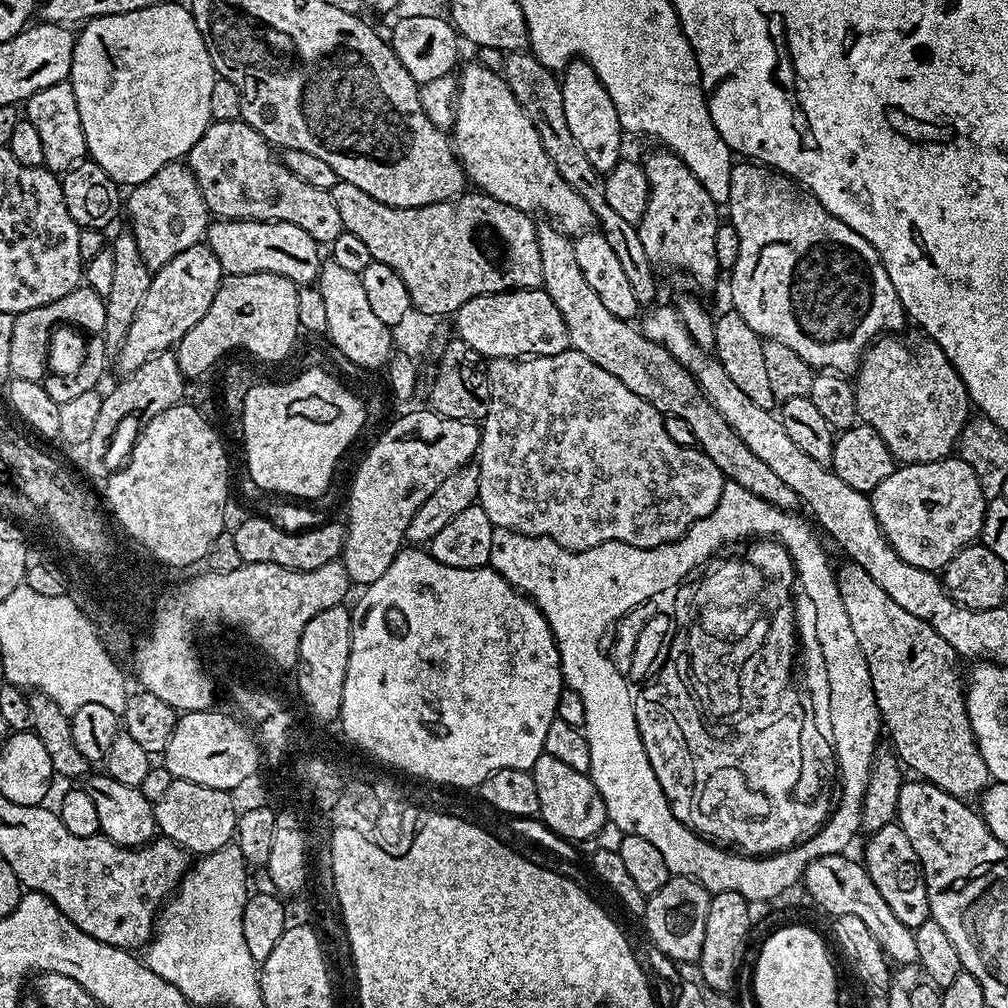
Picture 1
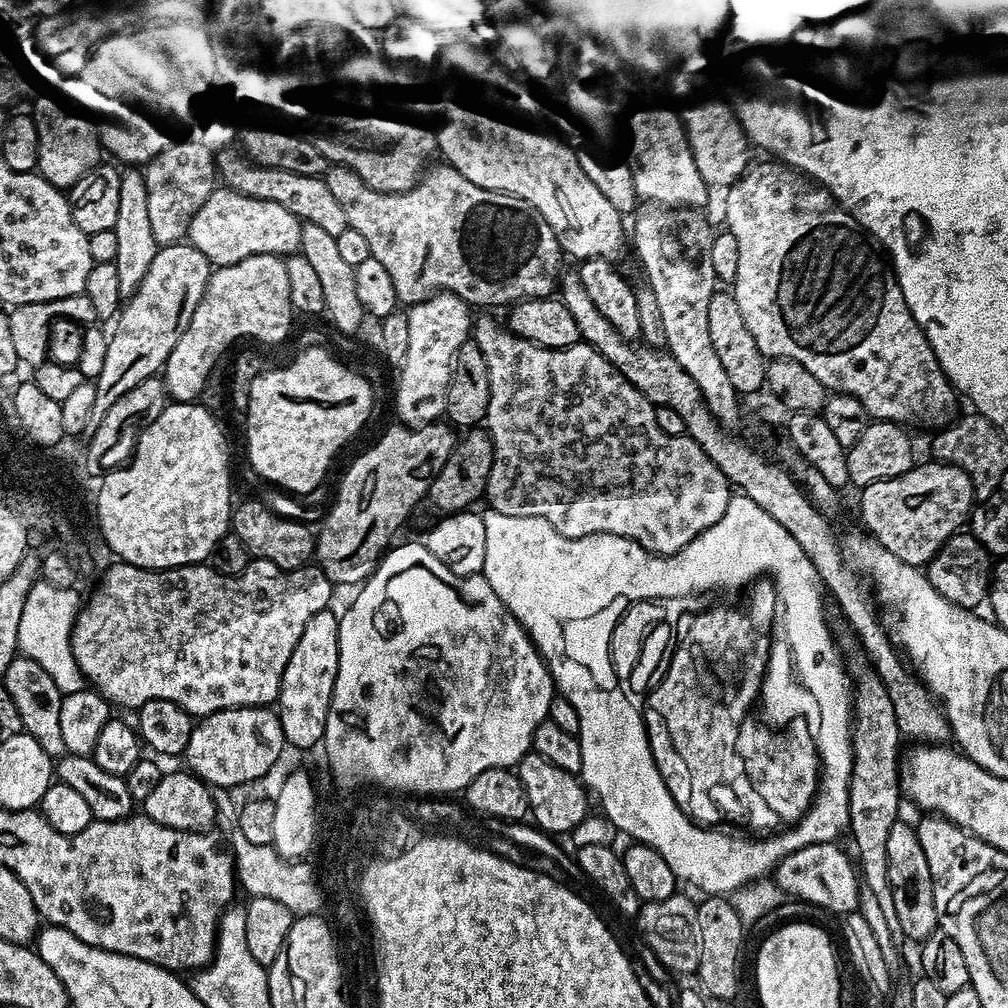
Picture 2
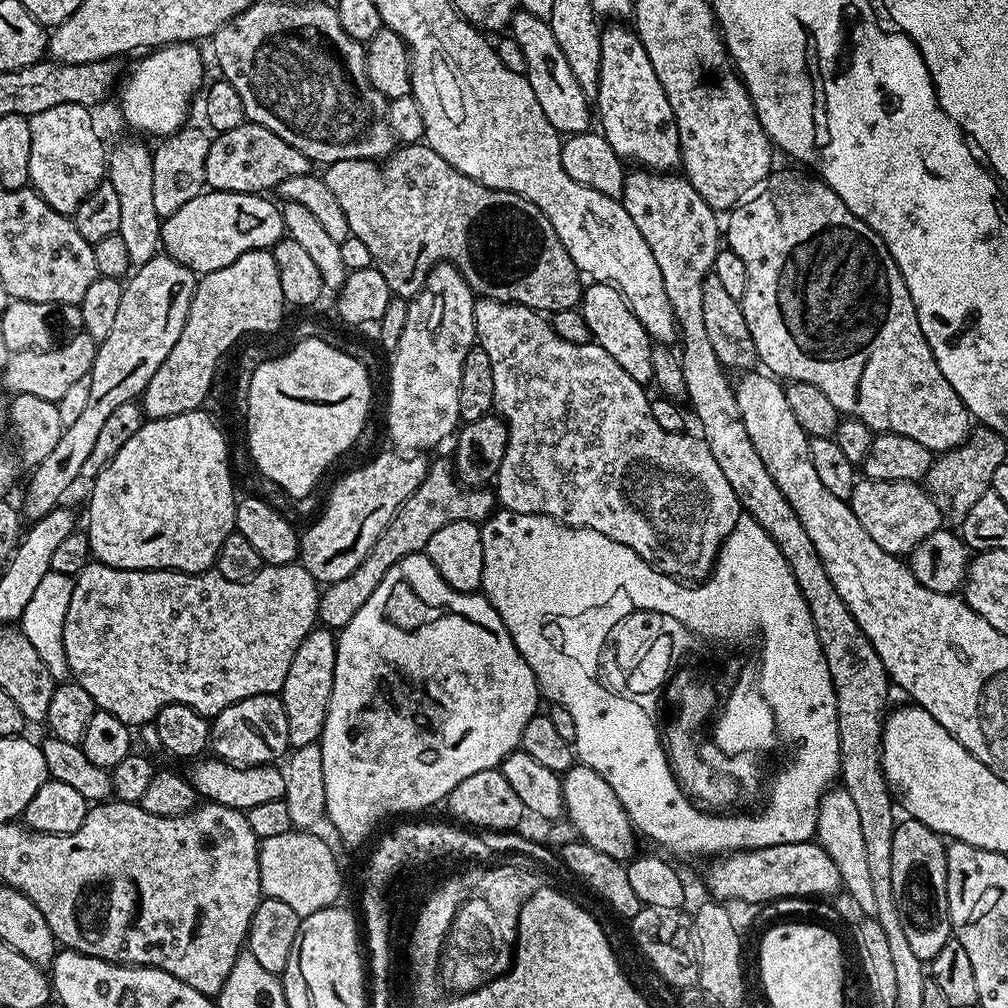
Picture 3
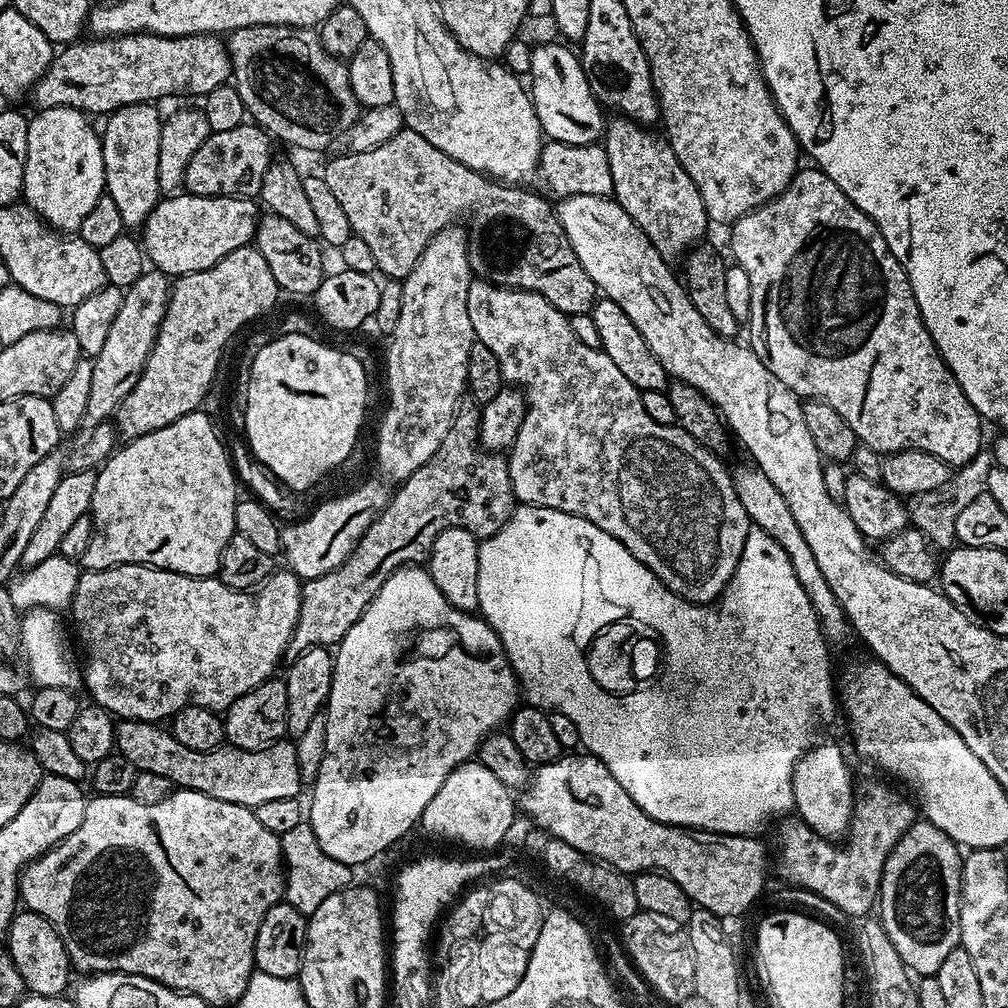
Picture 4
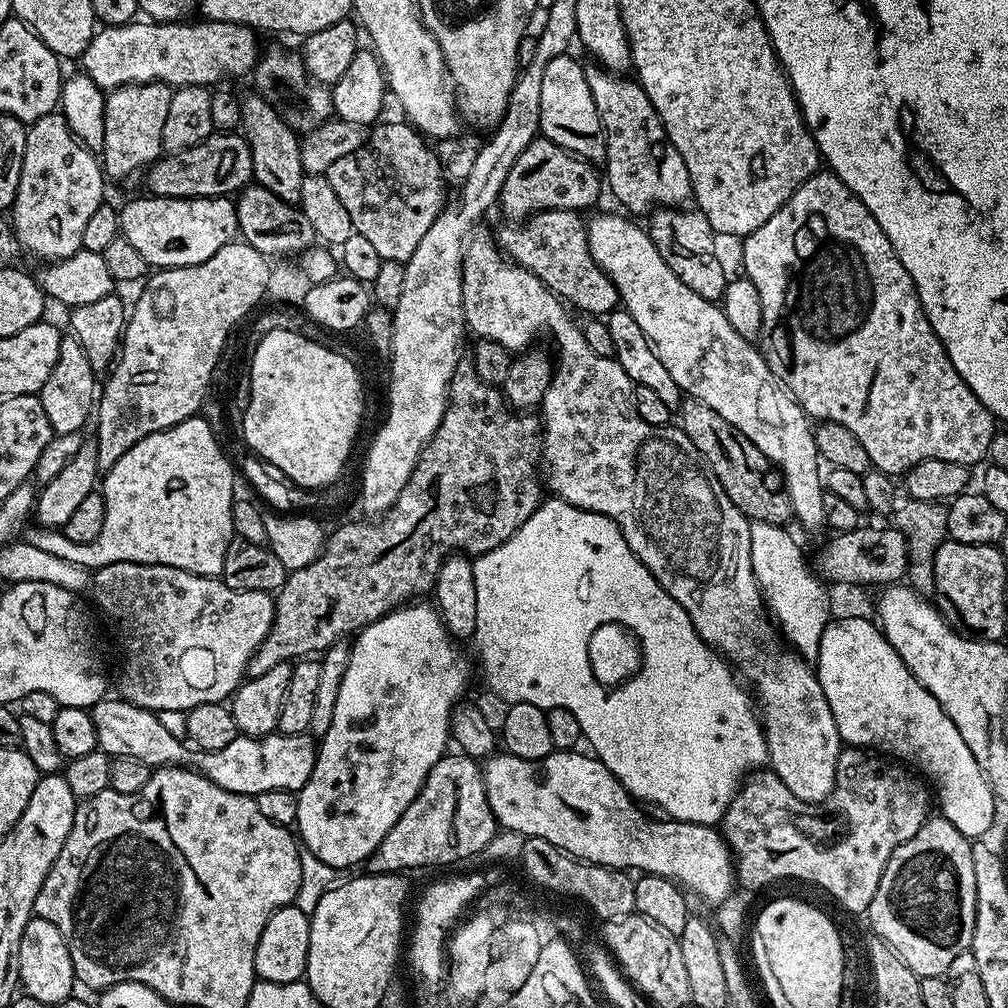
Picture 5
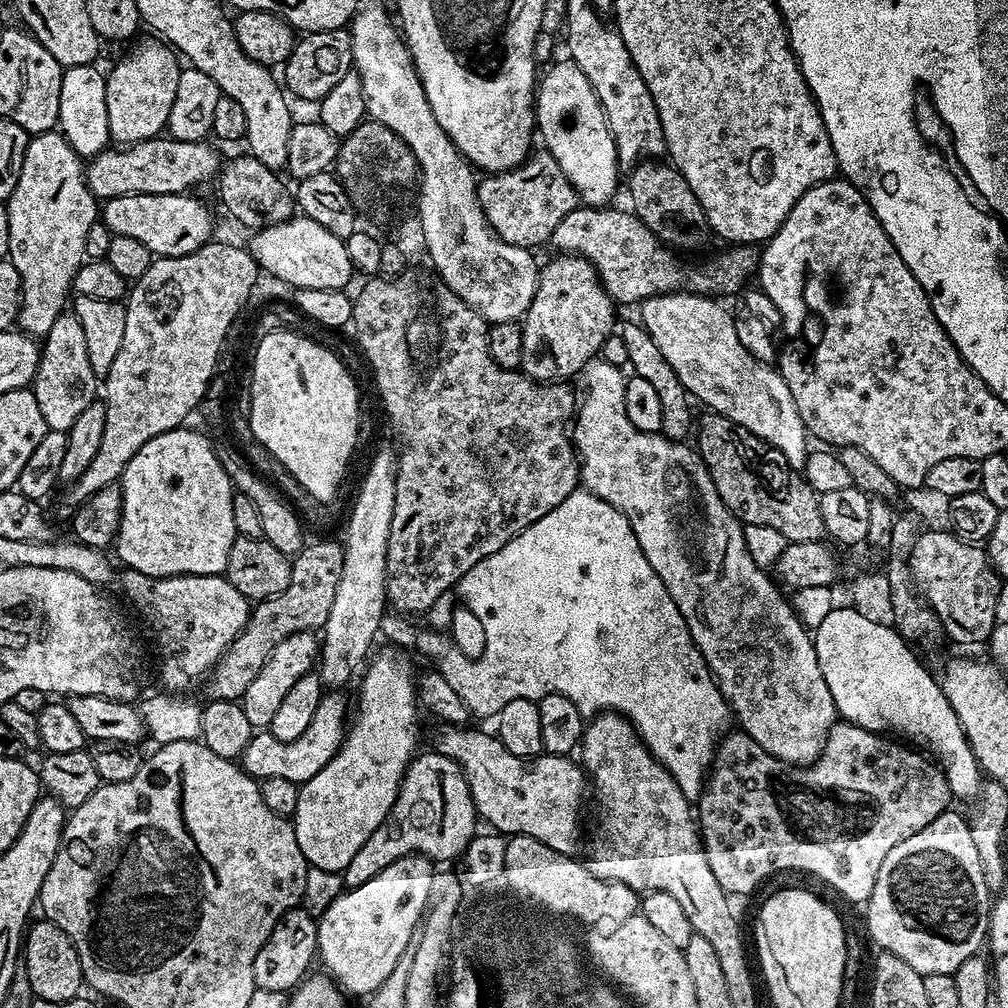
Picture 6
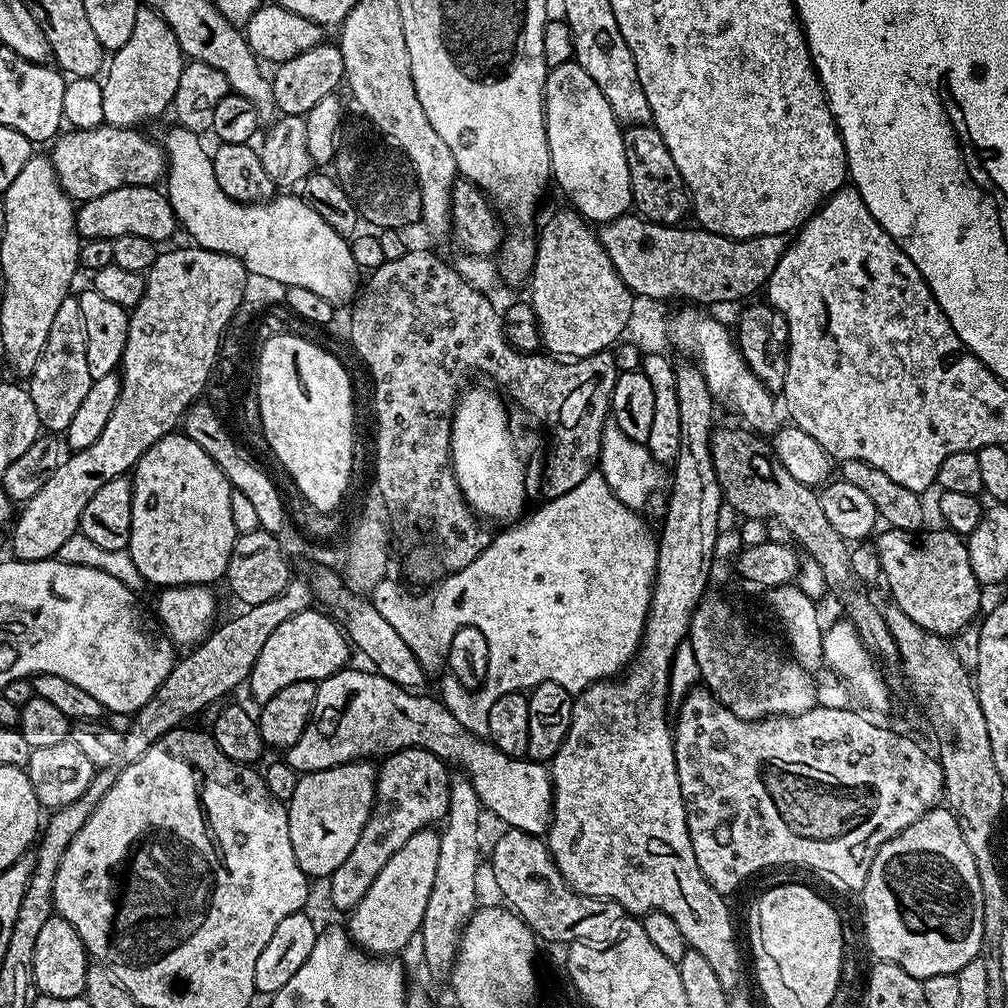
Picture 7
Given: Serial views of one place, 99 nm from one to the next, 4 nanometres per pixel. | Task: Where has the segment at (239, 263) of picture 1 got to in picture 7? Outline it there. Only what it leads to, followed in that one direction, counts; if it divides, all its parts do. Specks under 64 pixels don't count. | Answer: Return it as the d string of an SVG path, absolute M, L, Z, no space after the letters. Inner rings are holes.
M139 184L138 186L121 186L118 190L110 190L110 194L102 194L98 198L83 201L76 213L76 231L84 240L102 238L113 241L122 234L142 234L142 238L163 242L178 232L178 221L167 195L159 187Z

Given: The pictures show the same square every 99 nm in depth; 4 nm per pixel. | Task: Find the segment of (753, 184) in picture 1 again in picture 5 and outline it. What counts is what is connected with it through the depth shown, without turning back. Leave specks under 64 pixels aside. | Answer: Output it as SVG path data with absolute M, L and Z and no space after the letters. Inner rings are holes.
M817 170L809 180L802 182L802 186L798 186L792 197L772 215L770 222L762 222L758 230L743 237L742 244L744 244L743 275L750 282L754 282L758 290L758 302L762 302L762 326L758 347L763 352L768 365L772 367L772 373L792 393L805 416L816 422L829 420L838 422L838 426L846 426L846 430L850 430L850 434L854 434L854 438L862 442L866 454L870 454L872 468L893 478L903 477L914 466L918 466L918 462L926 462L930 459L974 466L980 459L988 456L990 442L998 431L996 417L990 410L986 410L986 406L982 406L982 402L978 402L974 390L970 390L970 386L966 386L958 370L954 370L944 349L944 343L938 338L938 334L934 334L922 310L916 287L906 266L902 266L894 246L890 246L890 238L886 238L882 226L878 226L874 214L866 210L866 206L831 170Z

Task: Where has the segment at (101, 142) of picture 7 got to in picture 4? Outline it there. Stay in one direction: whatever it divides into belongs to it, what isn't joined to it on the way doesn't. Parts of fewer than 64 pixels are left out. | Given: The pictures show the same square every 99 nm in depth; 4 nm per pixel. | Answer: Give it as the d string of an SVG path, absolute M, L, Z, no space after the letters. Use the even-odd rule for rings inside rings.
M255 122L209 134L186 166L183 191L189 196L259 197L262 178L266 178L266 170L274 163L271 143L268 133Z

